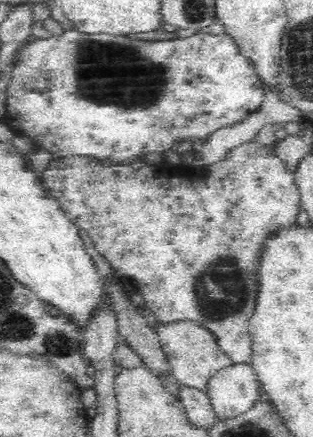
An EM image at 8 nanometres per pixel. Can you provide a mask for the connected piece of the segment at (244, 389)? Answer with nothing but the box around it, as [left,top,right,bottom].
[206,363,259,420]

